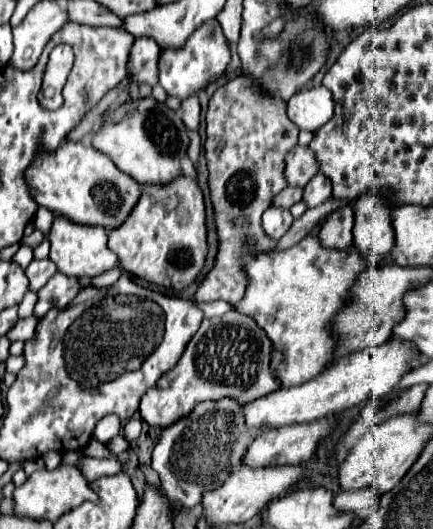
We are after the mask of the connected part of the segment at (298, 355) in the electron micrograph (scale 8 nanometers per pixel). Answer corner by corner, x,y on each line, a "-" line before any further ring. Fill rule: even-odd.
306,235
300,243
282,253
258,253
242,259
244,271
248,273
248,289
240,303
236,303
236,311
250,315
272,339
276,355
272,365
276,367
276,375
282,381
282,387
292,387
296,383
306,383
308,379
320,375
326,363
332,359
332,337
326,331
326,323
342,309
348,299
348,287
354,285
356,277
368,269
368,261
360,257
360,253
352,247
350,251
334,251
324,249
316,235

